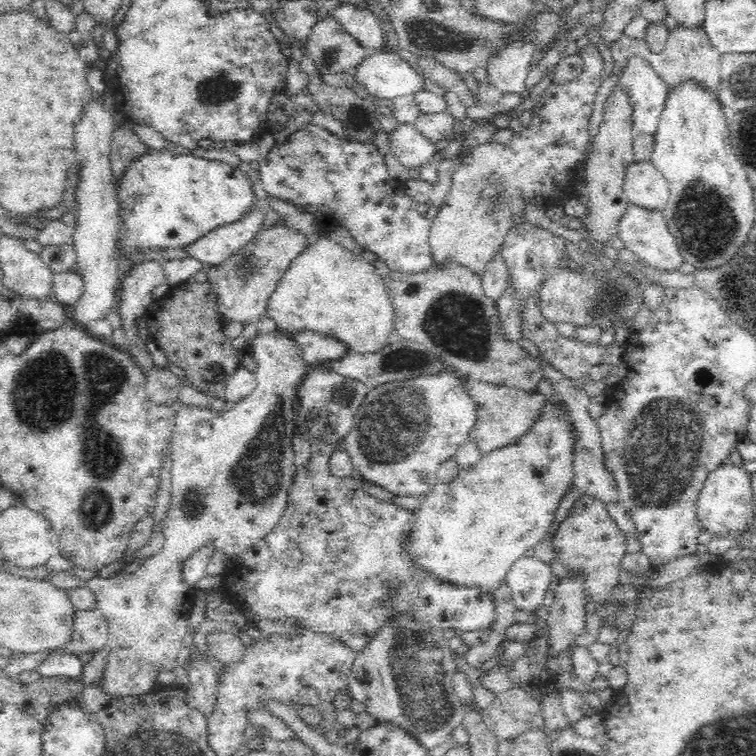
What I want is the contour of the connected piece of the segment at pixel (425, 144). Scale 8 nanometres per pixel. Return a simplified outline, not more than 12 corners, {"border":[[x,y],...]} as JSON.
{"border":[[398,123],[389,132],[389,152],[420,168],[436,152],[436,142],[415,124]]}

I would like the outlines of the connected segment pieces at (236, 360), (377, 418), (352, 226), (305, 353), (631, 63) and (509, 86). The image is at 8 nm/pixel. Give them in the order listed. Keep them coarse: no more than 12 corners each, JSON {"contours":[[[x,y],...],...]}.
{"contours":[[[200,269],[147,308],[152,340],[227,402],[247,349]],[[455,373],[370,389],[339,443],[392,496],[437,483],[476,422]],[[310,122],[259,159],[265,192],[391,271],[436,266],[434,219],[372,142]],[[316,331],[294,332],[309,366],[338,361],[344,343]],[[630,56],[618,86],[638,134],[655,133],[671,91],[646,58]],[[508,45],[487,66],[490,84],[522,100],[534,45]]]}

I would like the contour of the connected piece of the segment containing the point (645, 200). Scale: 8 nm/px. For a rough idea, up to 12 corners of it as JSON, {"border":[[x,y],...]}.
{"border":[[651,161],[627,170],[633,206],[663,213],[669,191]]}

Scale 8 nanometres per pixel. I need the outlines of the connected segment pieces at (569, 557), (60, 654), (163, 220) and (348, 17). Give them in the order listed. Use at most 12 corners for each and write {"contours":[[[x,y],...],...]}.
{"contours":[[[582,494],[553,537],[564,568],[587,574],[595,604],[620,580],[628,538]],[[58,650],[38,671],[46,677],[81,682],[86,664],[78,655]],[[150,149],[116,191],[118,248],[176,253],[252,214],[251,174]],[[350,3],[332,13],[369,52],[385,50],[376,13]]]}

